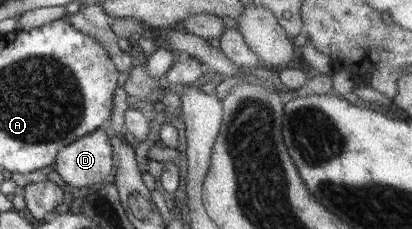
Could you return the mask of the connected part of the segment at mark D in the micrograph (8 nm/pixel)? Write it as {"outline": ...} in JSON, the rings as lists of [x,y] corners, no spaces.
{"outline":[[[100,129],[61,147],[52,168],[73,188],[100,184],[111,172],[109,137]]]}

